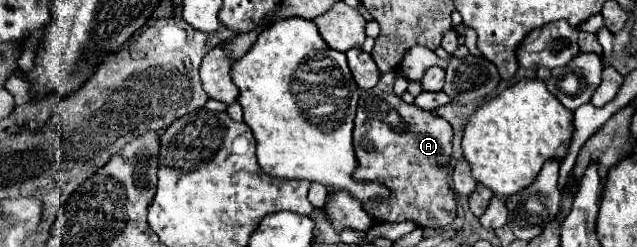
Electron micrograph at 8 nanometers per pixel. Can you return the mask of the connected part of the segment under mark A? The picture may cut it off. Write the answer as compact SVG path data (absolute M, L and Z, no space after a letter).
M366 92L360 98L360 108L354 118L354 150L358 156L358 170L354 176L360 180L378 180L392 190L392 198L388 202L368 204L366 212L378 222L402 222L412 218L424 228L442 228L452 224L452 220L456 218L456 198L452 186L448 184L452 138L454 130L448 120L436 116L434 112L426 112L414 104L406 104L396 94Z

